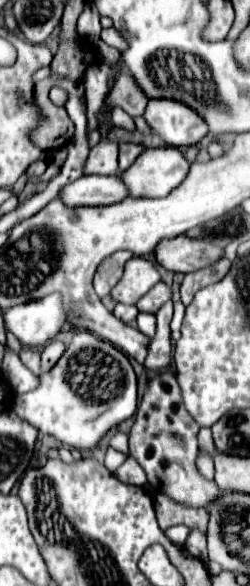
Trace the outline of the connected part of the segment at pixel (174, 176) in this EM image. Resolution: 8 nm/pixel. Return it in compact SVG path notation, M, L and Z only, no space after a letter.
M148 148L122 176L130 186L130 196L166 196L184 182L190 162L180 148Z

